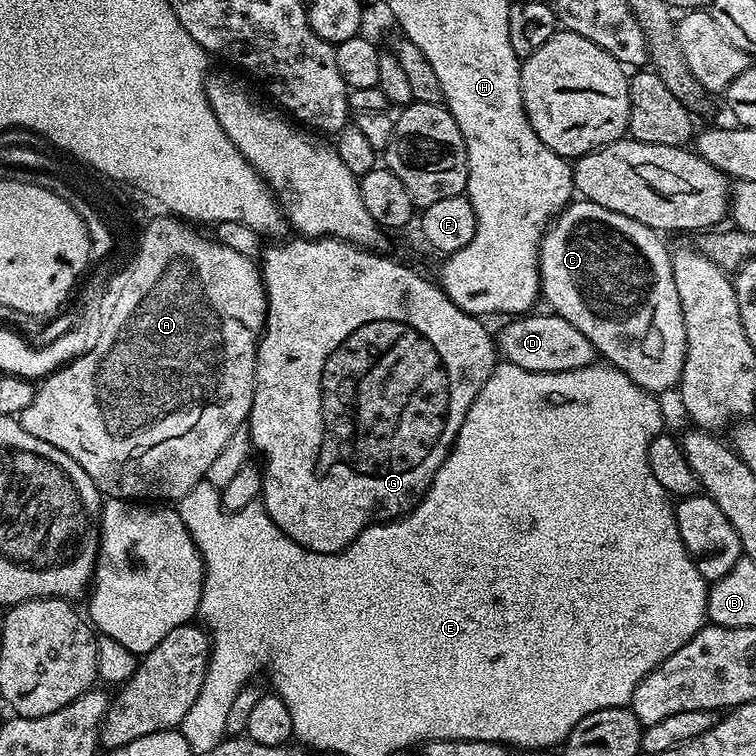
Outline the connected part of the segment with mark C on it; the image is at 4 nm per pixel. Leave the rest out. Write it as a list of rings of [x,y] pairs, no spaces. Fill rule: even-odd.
[[[576,198],[548,225],[540,243],[540,290],[543,299],[548,299],[547,307],[566,318],[570,326],[578,326],[607,363],[657,394],[679,385],[688,345],[682,302],[678,302],[678,286],[674,286],[672,253],[664,240],[661,233],[626,218],[626,214],[614,214],[598,202]]]

